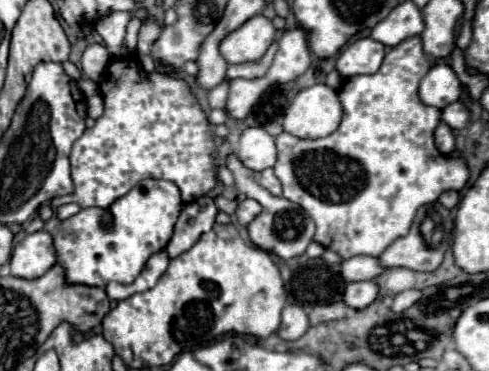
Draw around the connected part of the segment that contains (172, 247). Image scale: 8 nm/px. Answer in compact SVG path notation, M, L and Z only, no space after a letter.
M207 195L195 199L193 203L187 203L179 215L177 229L173 231L173 237L165 247L169 259L175 259L183 251L187 251L203 233L211 231L215 223L215 215L217 215L217 207L213 199Z

